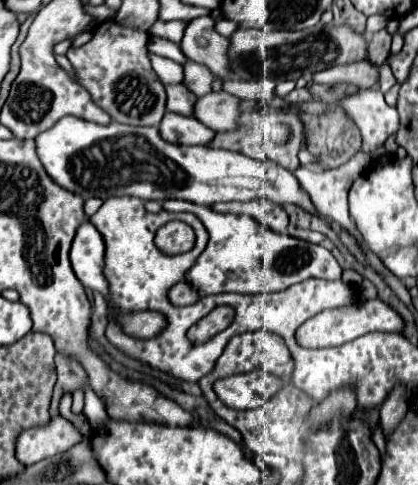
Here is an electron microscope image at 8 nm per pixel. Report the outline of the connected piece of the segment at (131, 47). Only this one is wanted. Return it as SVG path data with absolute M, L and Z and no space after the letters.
M104 21L92 29L92 39L82 47L70 47L66 57L76 69L76 81L86 87L98 107L114 121L126 125L160 125L166 113L164 85L148 59L148 33Z

